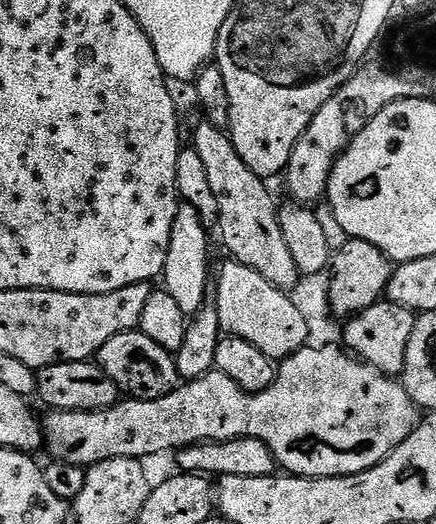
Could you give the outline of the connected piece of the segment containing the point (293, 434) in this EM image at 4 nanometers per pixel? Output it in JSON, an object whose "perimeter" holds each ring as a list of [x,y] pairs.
{"perimeter":[[[314,345],[296,351],[291,357],[285,358],[277,366],[274,382],[264,391],[259,393],[249,393],[240,388],[236,383],[232,383],[232,379],[228,379],[228,375],[217,371],[205,373],[204,376],[198,377],[194,381],[188,381],[179,384],[168,395],[164,395],[160,399],[152,399],[151,401],[140,401],[137,399],[122,399],[117,405],[111,409],[101,409],[100,411],[92,411],[85,413],[84,411],[50,411],[44,417],[44,449],[50,452],[49,455],[55,461],[63,461],[64,463],[72,463],[89,467],[100,463],[104,459],[120,459],[121,457],[137,457],[139,459],[147,459],[146,457],[154,457],[157,453],[170,453],[188,447],[189,445],[198,445],[201,441],[227,441],[228,439],[236,439],[237,437],[251,437],[252,439],[260,439],[260,443],[264,443],[272,451],[275,462],[279,466],[282,465],[287,474],[296,477],[347,477],[348,475],[356,475],[360,471],[368,471],[372,467],[376,467],[376,463],[380,463],[387,457],[400,443],[404,443],[404,439],[408,439],[408,435],[412,435],[415,425],[420,420],[420,410],[414,404],[413,399],[408,395],[408,391],[402,386],[401,380],[395,379],[389,373],[381,373],[376,367],[372,367],[368,363],[359,361],[353,353],[345,348],[337,349],[334,345]]]}

